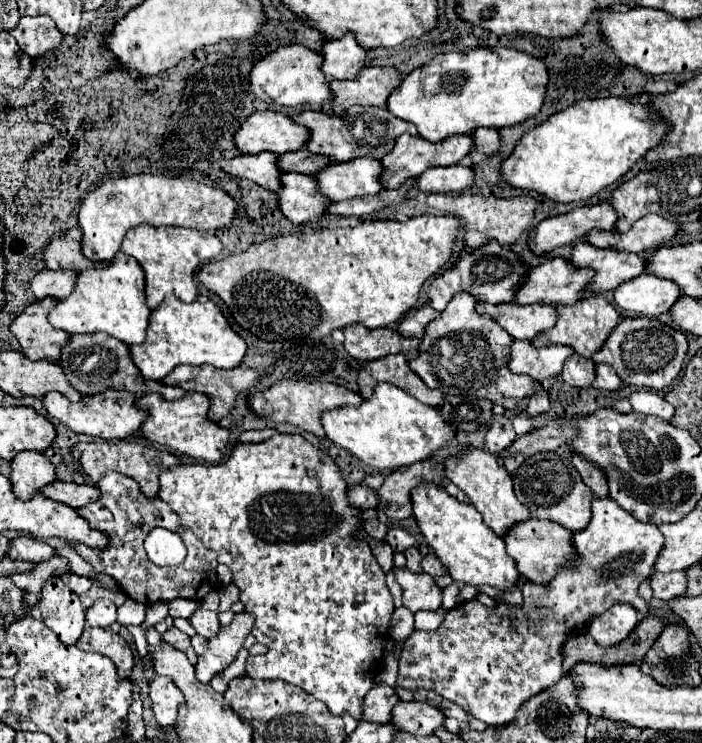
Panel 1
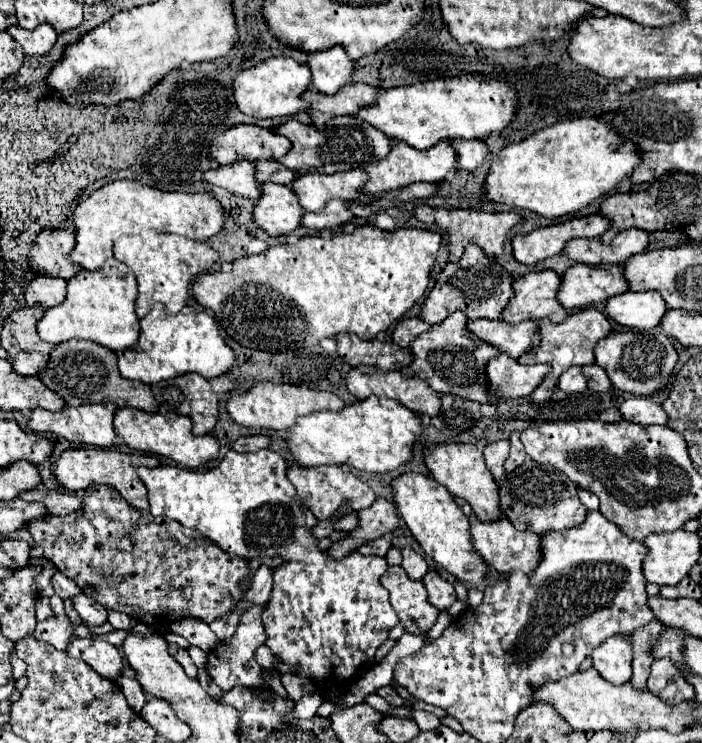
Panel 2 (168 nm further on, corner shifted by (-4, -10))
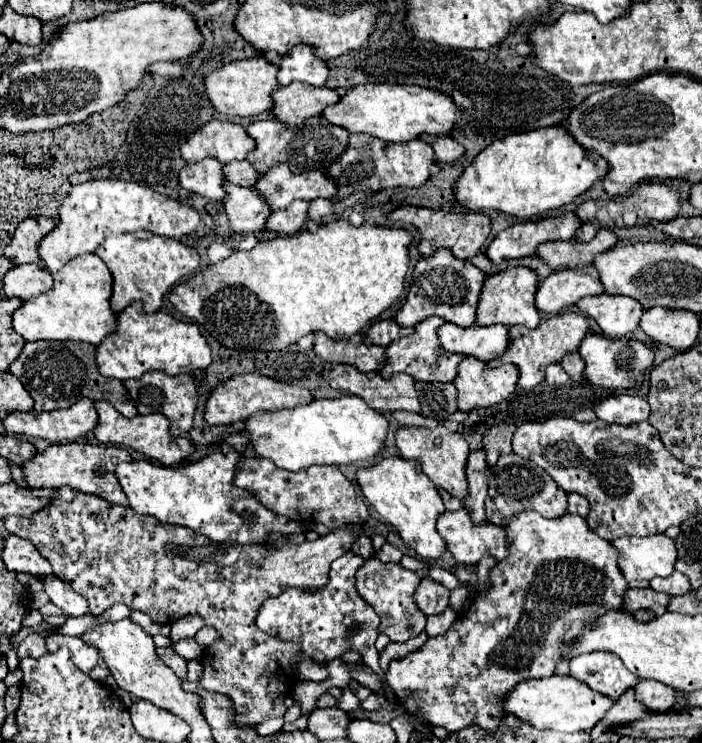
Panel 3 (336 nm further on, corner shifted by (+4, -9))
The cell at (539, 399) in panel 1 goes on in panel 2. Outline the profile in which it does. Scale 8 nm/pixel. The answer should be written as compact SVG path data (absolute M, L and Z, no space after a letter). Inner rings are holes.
M586 308L586 310L578 310L574 314L570 314L564 322L560 324L554 324L550 320L538 320L538 332L540 332L540 344L532 350L528 350L526 354L522 354L518 358L520 364L538 364L538 362L544 362L544 364L550 364L552 366L552 372L542 380L542 384L532 392L532 400L534 402L544 402L548 400L556 386L556 380L562 372L566 372L566 368L570 366L586 366L586 364L594 364L594 346L598 340L602 340L604 336L610 334L610 322L608 318L594 310L594 308Z

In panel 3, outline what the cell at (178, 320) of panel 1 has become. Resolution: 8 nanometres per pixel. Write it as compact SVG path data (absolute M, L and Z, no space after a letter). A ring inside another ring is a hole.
M136 301L118 315L118 331L96 347L96 361L102 375L126 381L156 369L162 369L168 375L204 371L212 363L212 349L196 323L178 321L164 311L148 315L144 313L142 303Z

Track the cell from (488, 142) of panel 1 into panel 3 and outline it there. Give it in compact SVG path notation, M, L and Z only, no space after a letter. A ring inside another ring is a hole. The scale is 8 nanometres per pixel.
M424 135L422 139L428 141L434 147L436 161L452 163L452 161L456 161L456 159L460 159L464 155L464 147L460 143L456 143L456 139L448 137L448 135Z

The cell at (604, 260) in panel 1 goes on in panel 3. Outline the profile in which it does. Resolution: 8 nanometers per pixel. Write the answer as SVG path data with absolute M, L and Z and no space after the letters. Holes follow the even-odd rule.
M594 265L582 269L552 271L538 287L536 307L542 313L560 313L576 305L582 297L604 293Z

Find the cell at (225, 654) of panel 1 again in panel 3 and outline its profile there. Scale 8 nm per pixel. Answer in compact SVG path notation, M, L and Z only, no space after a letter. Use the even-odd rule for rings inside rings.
M70 487L58 489L52 505L30 517L6 517L6 529L12 535L30 539L36 549L50 561L54 575L70 583L74 591L88 599L90 613L98 615L114 603L124 603L130 609L138 609L152 617L154 623L174 623L186 613L198 613L206 625L220 631L220 641L203 651L203 675L200 685L208 691L224 693L232 699L236 709L238 725L258 725L266 719L286 713L284 699L288 695L290 683L294 683L296 653L300 647L296 643L278 641L256 627L256 615L264 599L274 597L286 585L302 587L308 591L320 589L328 579L330 563L350 551L352 543L364 535L364 527L338 527L328 535L306 541L302 545L294 543L264 543L264 545L230 545L218 547L210 539L196 535L180 525L160 523L148 515L136 515L130 507L118 507L100 499L98 495L84 495L84 491L72 491Z

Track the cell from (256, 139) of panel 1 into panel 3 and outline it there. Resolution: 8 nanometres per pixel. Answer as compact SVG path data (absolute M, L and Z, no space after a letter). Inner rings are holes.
M210 121L194 131L180 151L182 159L188 163L198 163L206 157L214 157L220 163L230 163L236 159L242 161L250 151L254 151L254 141L238 123Z

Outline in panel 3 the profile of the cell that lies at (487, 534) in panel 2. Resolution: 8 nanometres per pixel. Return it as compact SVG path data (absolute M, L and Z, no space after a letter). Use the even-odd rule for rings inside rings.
M464 507L454 511L454 513L446 511L444 515L440 515L438 517L438 531L440 531L440 535L444 535L444 539L448 543L448 551L452 553L452 557L464 565L478 565L478 561L484 555L490 555L492 559L502 561L508 557L508 551L510 551L506 527L498 527L486 519L482 523L472 523L472 517L468 515L468 511L464 511Z

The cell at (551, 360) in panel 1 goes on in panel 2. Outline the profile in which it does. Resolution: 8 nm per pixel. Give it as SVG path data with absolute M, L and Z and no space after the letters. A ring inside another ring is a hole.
M498 354L486 362L488 392L504 400L530 396L546 374L548 374L546 364L524 366L518 364L508 354Z

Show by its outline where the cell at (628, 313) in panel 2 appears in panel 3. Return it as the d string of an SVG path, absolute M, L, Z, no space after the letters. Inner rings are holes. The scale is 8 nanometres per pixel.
M608 293L584 297L576 305L600 325L606 337L624 337L632 333L640 323L640 315L644 313L644 307L636 303L636 299Z

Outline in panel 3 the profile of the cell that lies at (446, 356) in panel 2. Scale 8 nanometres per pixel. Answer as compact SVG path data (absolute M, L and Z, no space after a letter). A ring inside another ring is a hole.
M428 317L428 319L424 319L422 323L416 325L412 335L398 339L394 345L388 345L386 347L388 361L380 369L380 375L390 377L394 373L408 373L416 381L452 383L456 379L456 367L460 365L460 361L464 357L462 355L448 355L448 351L444 351L444 347L440 347L440 341L438 341L438 335L436 335L436 331L440 329L440 323L444 323L444 319Z

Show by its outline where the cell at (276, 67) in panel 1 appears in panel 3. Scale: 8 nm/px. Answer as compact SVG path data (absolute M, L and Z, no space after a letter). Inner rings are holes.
M254 57L254 59L232 61L222 69L208 73L204 83L206 83L206 93L218 113L230 117L258 117L260 113L272 109L272 93L280 89L276 75L278 75L278 65L270 63L266 57Z

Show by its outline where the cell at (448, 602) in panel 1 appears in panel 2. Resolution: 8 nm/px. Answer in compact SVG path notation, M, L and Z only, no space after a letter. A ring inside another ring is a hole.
M444 610L440 616L438 616L438 620L436 620L436 624L432 626L432 630L426 634L426 644L430 644L430 642L434 642L448 626L452 624L452 618L448 616L448 612Z

